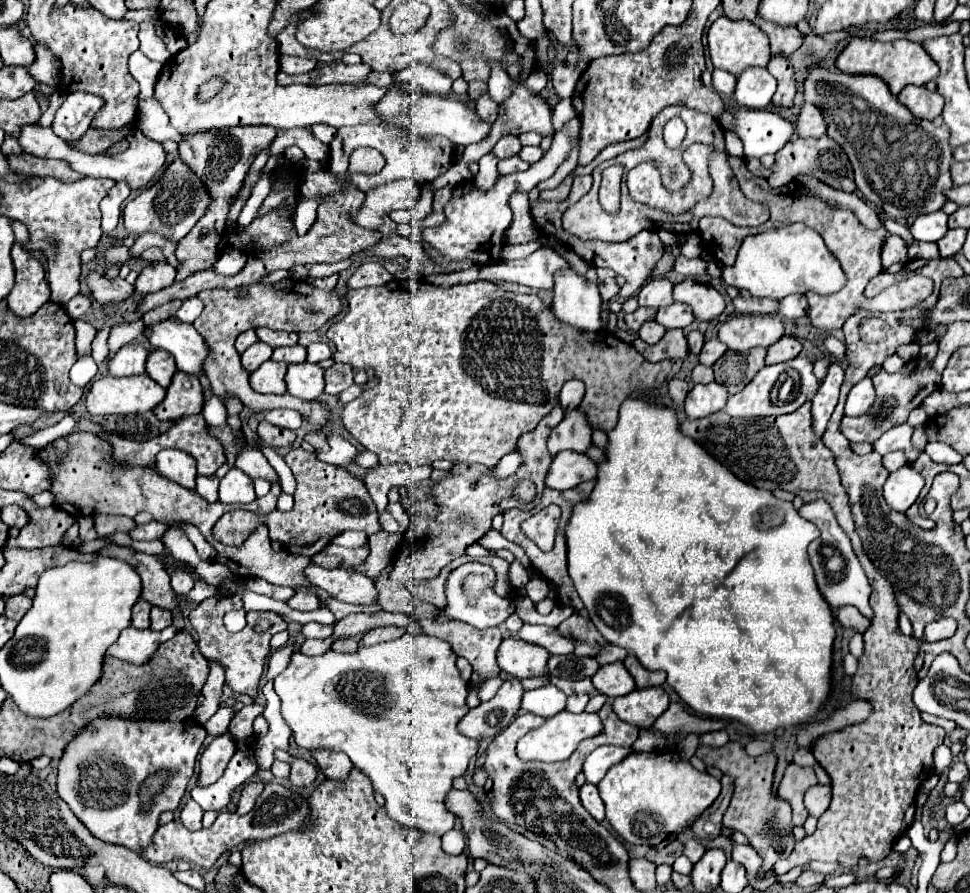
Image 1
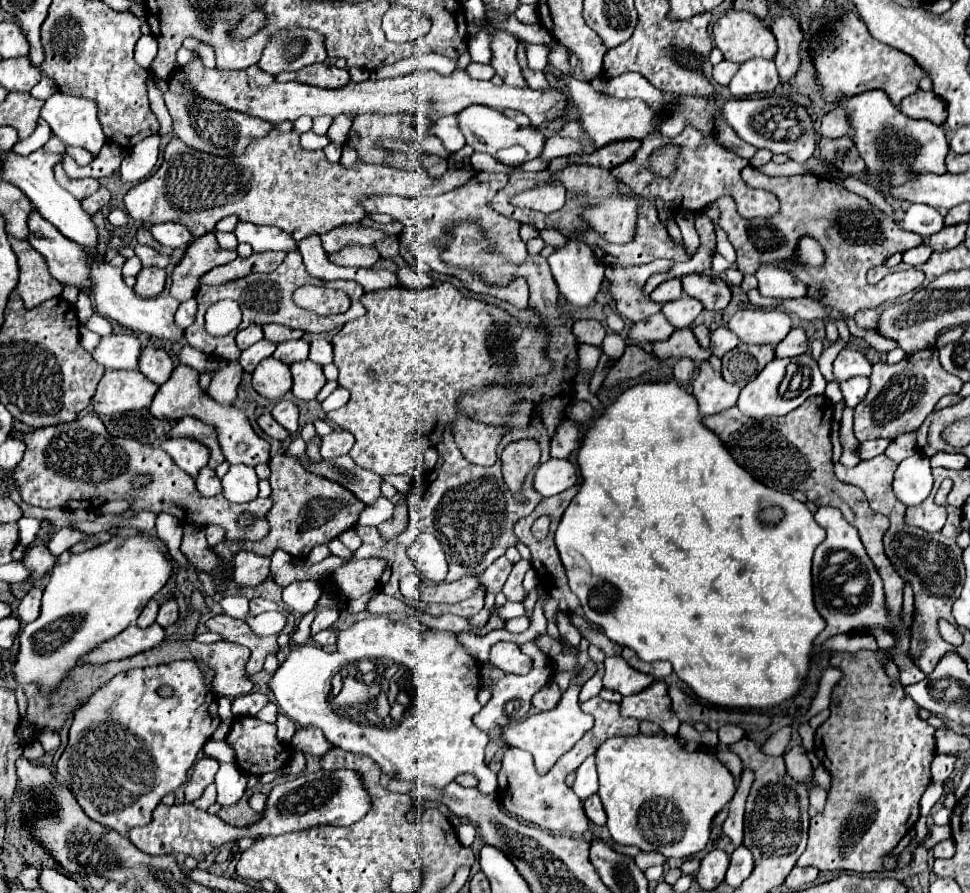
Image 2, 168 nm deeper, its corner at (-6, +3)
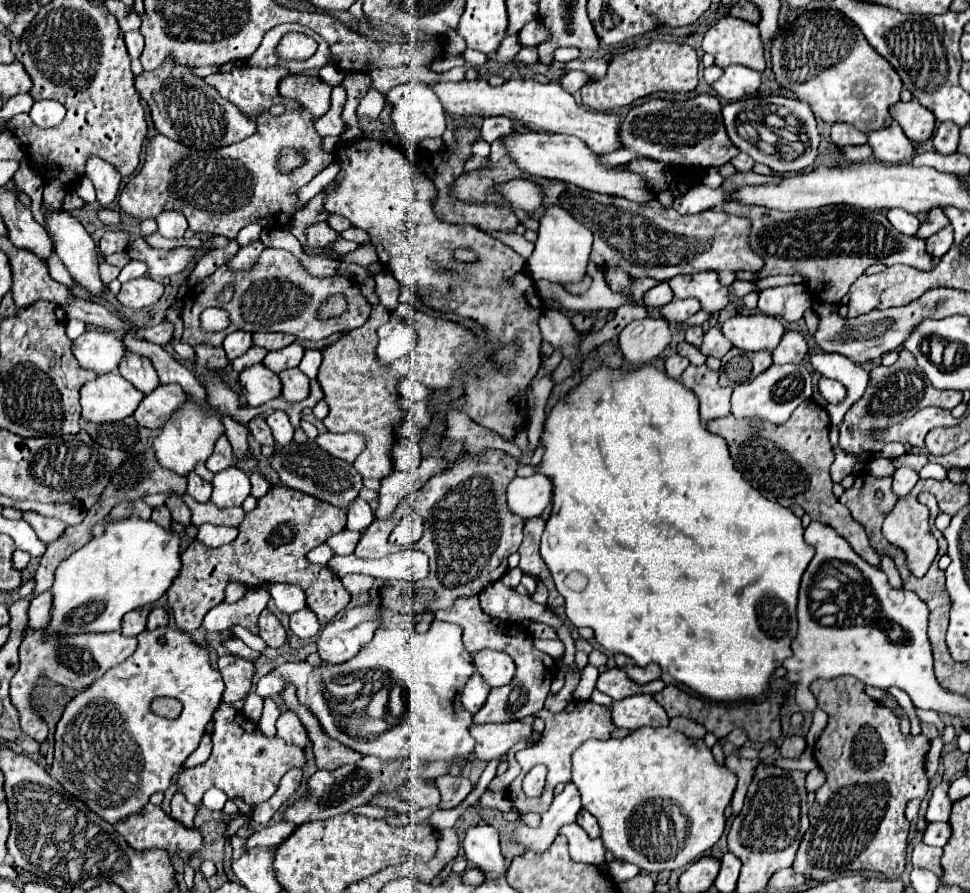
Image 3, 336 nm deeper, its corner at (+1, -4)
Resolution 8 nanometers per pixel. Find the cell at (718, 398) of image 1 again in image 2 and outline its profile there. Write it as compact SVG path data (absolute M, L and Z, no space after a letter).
M706 363L700 365L698 377L692 381L692 393L698 401L700 415L714 415L728 407L736 405L736 399L740 395L740 387L734 383L724 381L724 377Z

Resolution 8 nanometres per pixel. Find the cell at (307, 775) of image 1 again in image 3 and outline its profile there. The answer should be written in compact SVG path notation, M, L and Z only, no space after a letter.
M264 698L264 705L261 719L258 723L259 729L267 737L272 738L276 735L276 721L279 718L281 712L279 712L279 706L273 698Z

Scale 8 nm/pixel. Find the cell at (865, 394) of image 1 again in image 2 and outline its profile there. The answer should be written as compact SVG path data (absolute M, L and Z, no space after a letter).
M852 377L844 383L840 383L840 389L846 399L846 405L856 407L866 397L866 393L870 389L870 379L868 377Z

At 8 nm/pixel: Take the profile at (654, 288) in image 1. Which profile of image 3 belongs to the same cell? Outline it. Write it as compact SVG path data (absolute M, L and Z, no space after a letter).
M659 282L655 288L651 288L651 290L645 292L643 300L645 300L647 306L661 308L661 306L665 306L665 304L669 304L673 300L673 290L669 288L667 282Z

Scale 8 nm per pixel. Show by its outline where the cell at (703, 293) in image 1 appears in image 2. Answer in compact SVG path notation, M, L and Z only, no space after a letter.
M684 275L682 277L684 293L698 299L704 309L720 311L730 303L730 287L720 277L708 277L708 275Z

